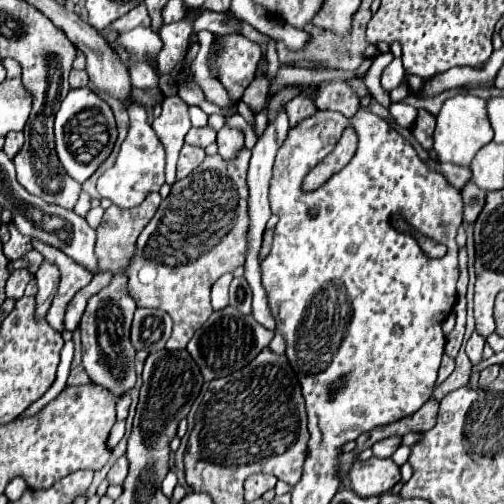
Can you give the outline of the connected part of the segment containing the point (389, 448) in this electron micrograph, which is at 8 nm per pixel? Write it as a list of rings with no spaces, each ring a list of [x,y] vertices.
[[[383,438],[381,442],[375,442],[371,450],[377,458],[389,458],[399,444],[401,444],[401,438]]]

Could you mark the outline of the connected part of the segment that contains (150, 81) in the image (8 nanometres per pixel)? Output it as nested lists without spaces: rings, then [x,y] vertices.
[[[149,64],[131,66],[129,72],[131,72],[131,80],[133,80],[133,86],[135,88],[151,90],[151,88],[157,88],[159,86],[159,74],[153,68],[149,68]]]

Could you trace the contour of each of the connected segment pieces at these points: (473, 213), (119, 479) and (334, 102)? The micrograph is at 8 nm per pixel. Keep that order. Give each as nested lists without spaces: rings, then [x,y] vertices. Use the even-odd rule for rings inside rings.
[[[467,182],[467,186],[461,190],[463,194],[463,222],[465,224],[473,224],[477,220],[477,216],[481,214],[483,206],[485,206],[485,190],[479,190],[473,182]]]
[[[121,456],[121,458],[113,464],[113,468],[109,470],[109,474],[107,474],[109,484],[123,484],[123,480],[125,480],[125,476],[127,476],[127,470],[129,470],[127,458]]]
[[[345,80],[339,82],[321,82],[317,84],[317,108],[319,110],[337,110],[345,116],[353,116],[359,108],[359,98],[351,90],[351,86]]]

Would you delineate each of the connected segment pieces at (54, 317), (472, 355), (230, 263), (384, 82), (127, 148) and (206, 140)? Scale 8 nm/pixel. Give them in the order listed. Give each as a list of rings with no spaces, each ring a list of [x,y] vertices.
[[[33,240],[33,248],[39,250],[45,260],[53,262],[59,270],[61,270],[61,282],[59,282],[59,290],[53,298],[53,304],[49,308],[49,314],[47,314],[47,322],[51,324],[51,328],[55,330],[63,330],[63,312],[65,312],[65,306],[67,302],[75,296],[75,292],[83,286],[87,286],[93,278],[93,274],[89,274],[87,270],[83,270],[83,266],[77,266],[73,262],[73,258],[69,258],[67,254],[63,254],[61,250],[45,244],[45,242],[39,242],[39,240]]]
[[[473,332],[473,336],[469,338],[469,342],[467,342],[467,346],[465,346],[467,356],[469,356],[469,360],[471,360],[473,364],[483,362],[483,344],[485,344],[485,338],[483,338],[481,334]]]
[[[241,148],[235,158],[225,160],[219,154],[205,156],[201,166],[193,170],[193,174],[185,176],[183,180],[177,180],[171,186],[169,196],[161,202],[157,214],[153,220],[145,226],[137,240],[137,252],[129,266],[129,290],[137,306],[149,306],[149,308],[161,308],[169,312],[173,318],[173,334],[167,340],[167,350],[181,350],[187,346],[187,342],[193,338],[195,330],[199,330],[209,314],[213,312],[209,290],[213,282],[225,274],[233,272],[237,266],[245,264],[247,258],[247,230],[249,230],[249,212],[247,212],[247,166],[249,166],[251,152],[247,148]]]
[[[395,58],[385,70],[383,70],[383,74],[381,74],[381,86],[383,86],[383,90],[393,90],[393,88],[397,88],[397,86],[401,86],[401,82],[403,82],[403,74],[401,74],[401,60],[399,58]]]
[[[135,102],[129,108],[129,118],[131,118],[131,128],[125,142],[121,144],[113,168],[105,170],[97,180],[97,192],[121,208],[139,206],[147,198],[147,194],[159,192],[159,188],[165,182],[165,150],[157,134],[153,132],[151,124],[147,122],[145,108],[139,102]]]
[[[192,127],[184,138],[185,144],[193,144],[193,146],[201,146],[207,148],[213,140],[215,140],[215,130],[213,128],[195,128]]]

